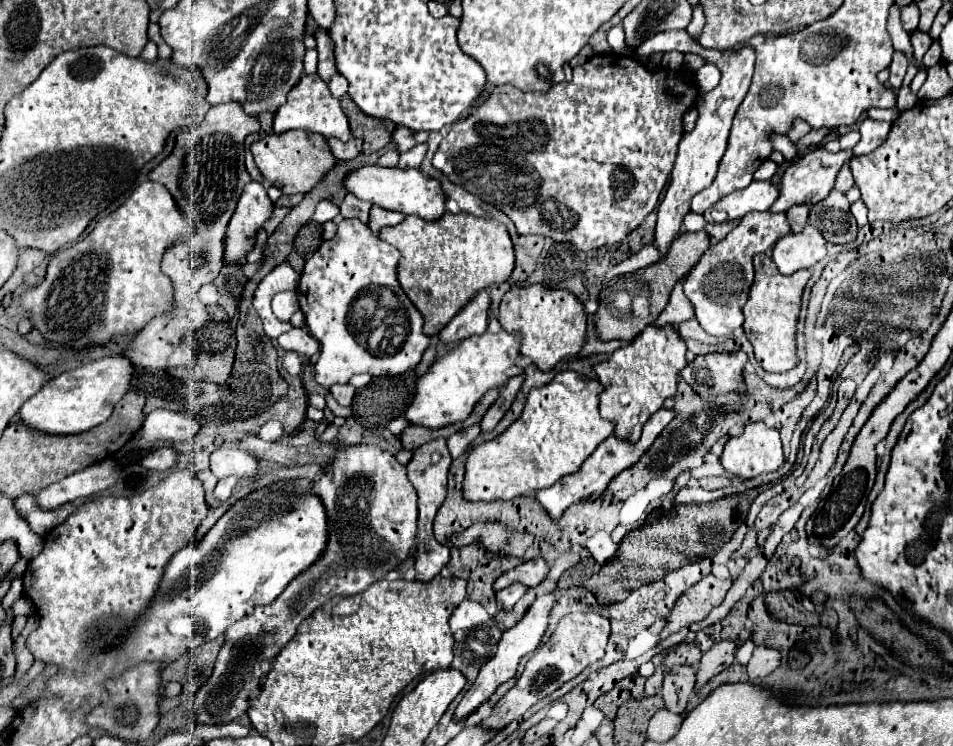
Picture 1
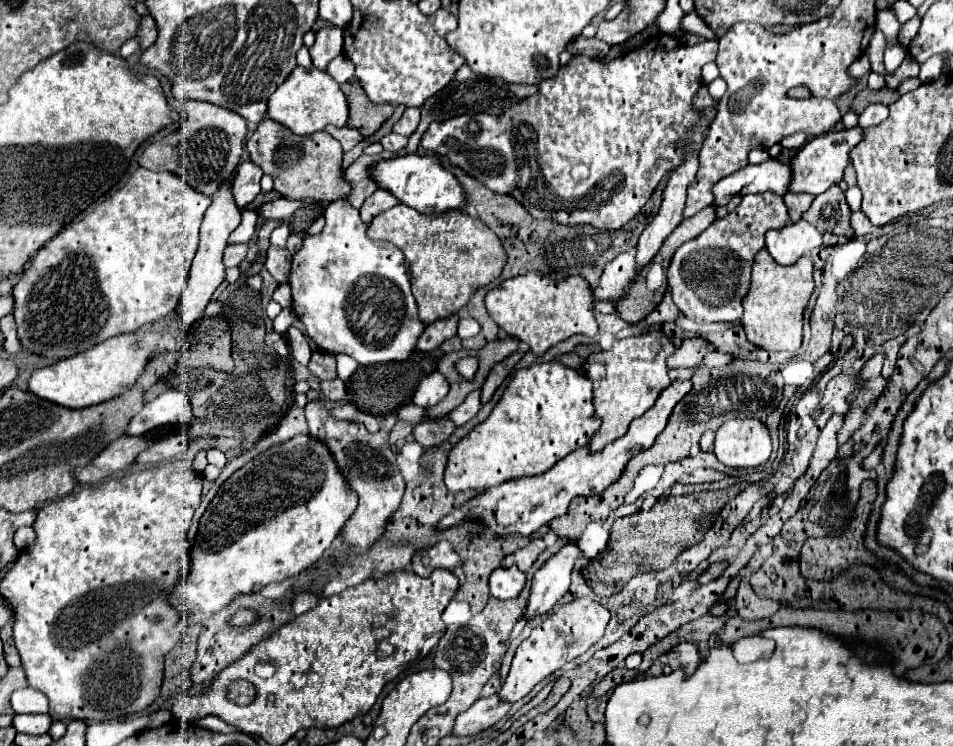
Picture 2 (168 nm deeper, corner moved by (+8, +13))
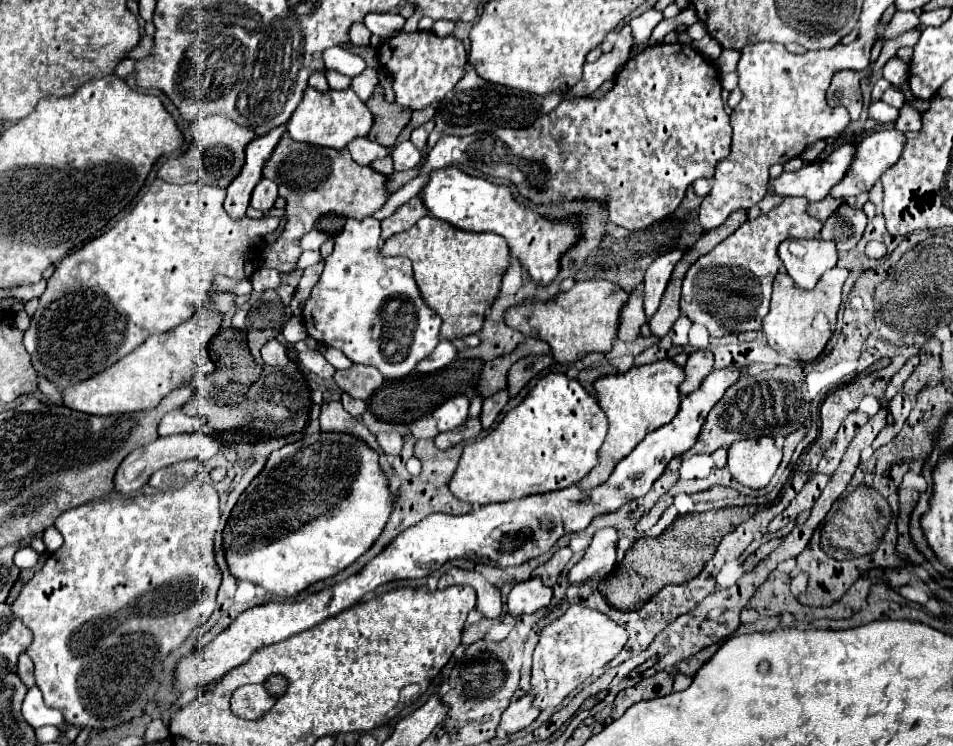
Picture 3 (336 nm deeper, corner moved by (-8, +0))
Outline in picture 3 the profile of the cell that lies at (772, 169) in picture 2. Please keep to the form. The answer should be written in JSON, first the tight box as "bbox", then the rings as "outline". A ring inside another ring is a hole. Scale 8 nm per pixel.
{"bbox":[770,141,856,203],"outline":[[[856,141],[840,145],[834,153],[830,153],[822,163],[808,163],[800,171],[782,173],[778,179],[770,179],[774,191],[786,197],[806,197],[810,203],[824,199],[830,189],[840,183],[840,179],[848,173],[852,159],[856,157]]]}

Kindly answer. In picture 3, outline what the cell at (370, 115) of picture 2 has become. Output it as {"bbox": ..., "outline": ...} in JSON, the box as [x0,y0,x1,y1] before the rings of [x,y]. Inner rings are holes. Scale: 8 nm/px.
{"bbox":[366,85,412,147],"outline":[[[380,85],[374,89],[374,95],[372,99],[366,101],[366,105],[374,113],[374,125],[368,133],[368,139],[384,147],[392,147],[400,131],[408,125],[412,111],[404,107],[396,107],[396,103],[388,103],[384,99],[384,89]]]}

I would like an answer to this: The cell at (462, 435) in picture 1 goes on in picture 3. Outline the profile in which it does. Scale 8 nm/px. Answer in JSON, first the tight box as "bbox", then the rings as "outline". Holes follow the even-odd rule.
{"bbox":[480,391,508,429],"outline":[[[498,391],[496,395],[490,395],[488,399],[484,399],[484,407],[482,407],[482,413],[480,413],[480,421],[482,421],[482,427],[488,429],[496,417],[500,415],[500,411],[504,409],[504,405],[508,403],[508,391]]]}

